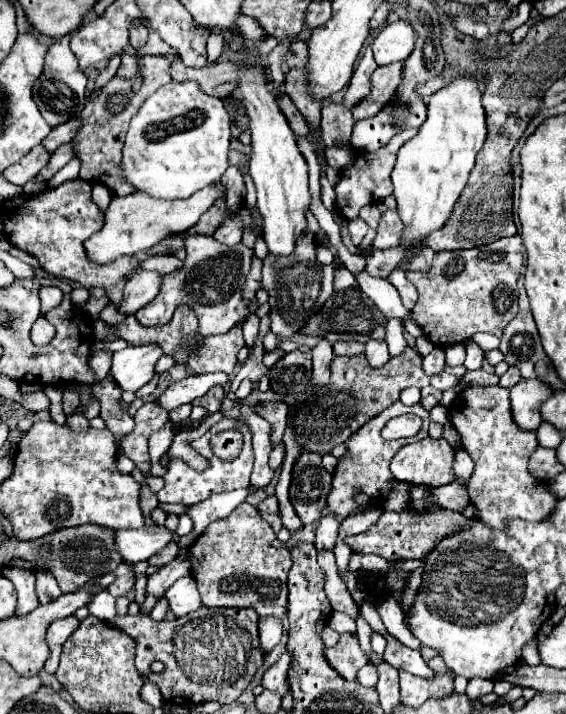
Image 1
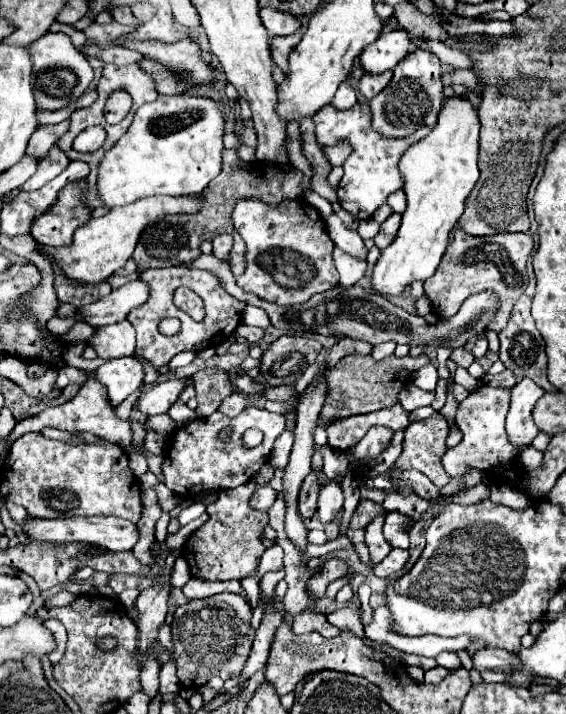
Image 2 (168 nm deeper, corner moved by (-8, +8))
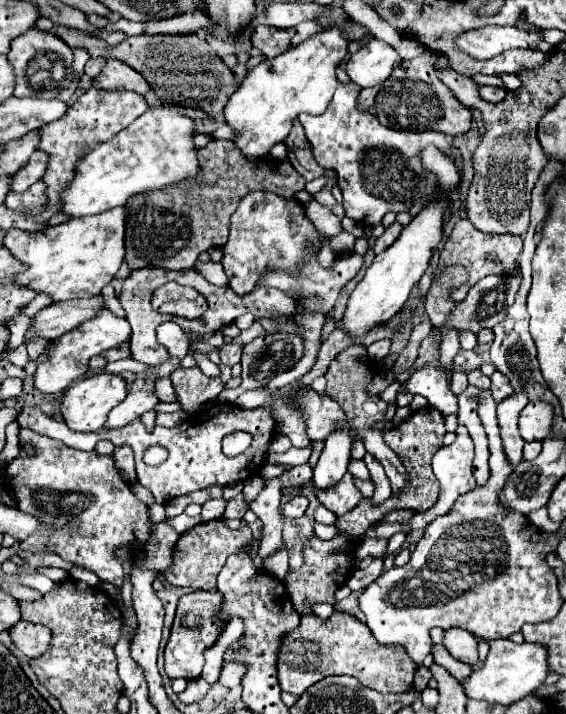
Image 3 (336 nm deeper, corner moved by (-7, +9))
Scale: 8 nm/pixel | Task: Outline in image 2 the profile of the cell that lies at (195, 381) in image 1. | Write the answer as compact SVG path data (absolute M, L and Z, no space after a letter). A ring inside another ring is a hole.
M171 378L167 382L155 384L153 388L149 388L145 394L141 394L135 402L135 408L139 408L143 414L147 416L155 416L155 414L165 414L169 410L169 406L179 398L179 394L185 390L185 382L187 380L177 380Z

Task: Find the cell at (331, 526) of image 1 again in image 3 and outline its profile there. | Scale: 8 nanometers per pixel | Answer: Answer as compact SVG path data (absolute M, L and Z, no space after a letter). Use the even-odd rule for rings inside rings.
M336 431L326 439L326 445L322 449L320 461L314 467L314 485L318 489L328 489L334 487L344 473L348 471L348 461L350 461L350 447L352 447L352 437L346 431Z

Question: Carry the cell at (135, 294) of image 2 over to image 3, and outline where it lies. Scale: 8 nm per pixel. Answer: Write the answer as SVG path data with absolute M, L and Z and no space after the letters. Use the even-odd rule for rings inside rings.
M94 295L90 299L70 299L70 301L52 303L34 317L34 325L28 331L26 339L46 337L52 341L72 331L74 327L94 319L102 311L102 307L104 307L102 295Z

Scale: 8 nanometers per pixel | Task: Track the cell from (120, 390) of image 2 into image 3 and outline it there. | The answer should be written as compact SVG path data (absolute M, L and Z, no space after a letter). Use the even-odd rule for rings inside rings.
M98 373L86 379L78 379L74 381L74 387L64 391L64 401L62 401L62 415L64 421L70 429L74 431L98 431L104 427L108 413L120 403L124 401L124 397L128 395L128 381L122 375L114 375L114 373Z

